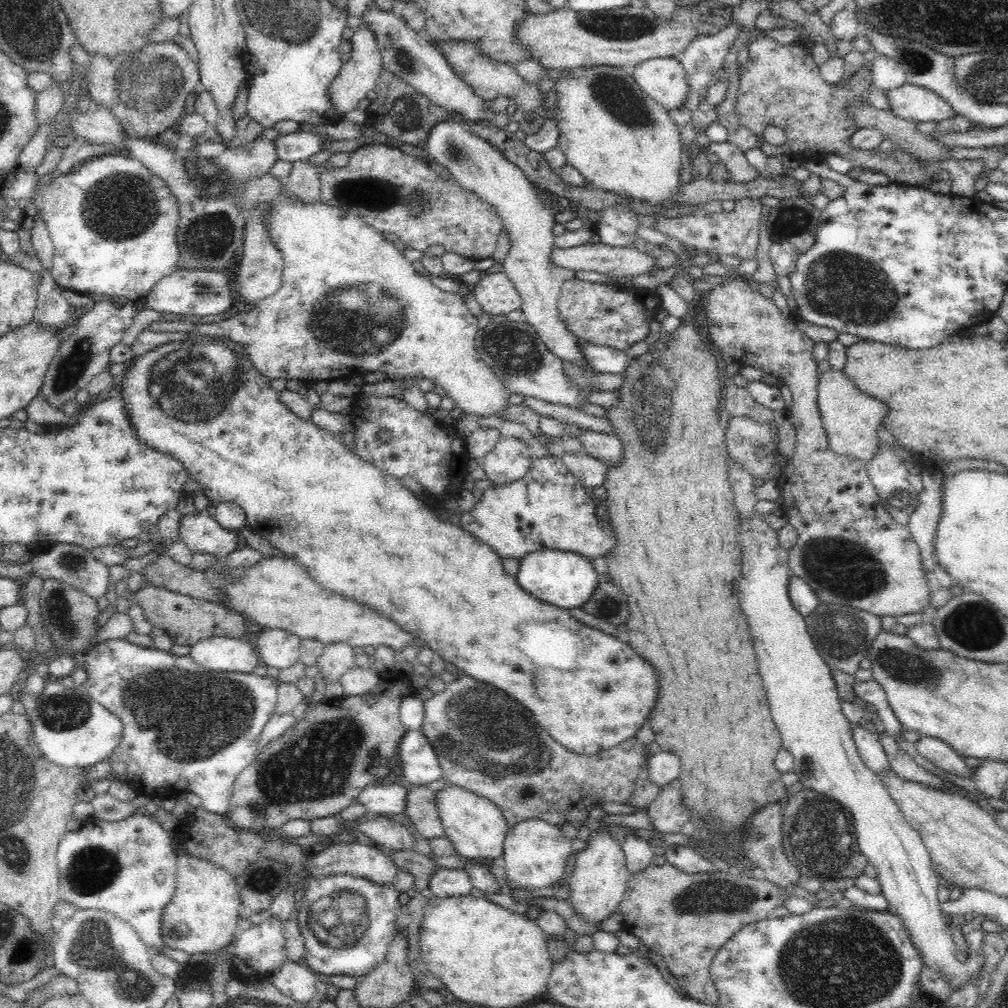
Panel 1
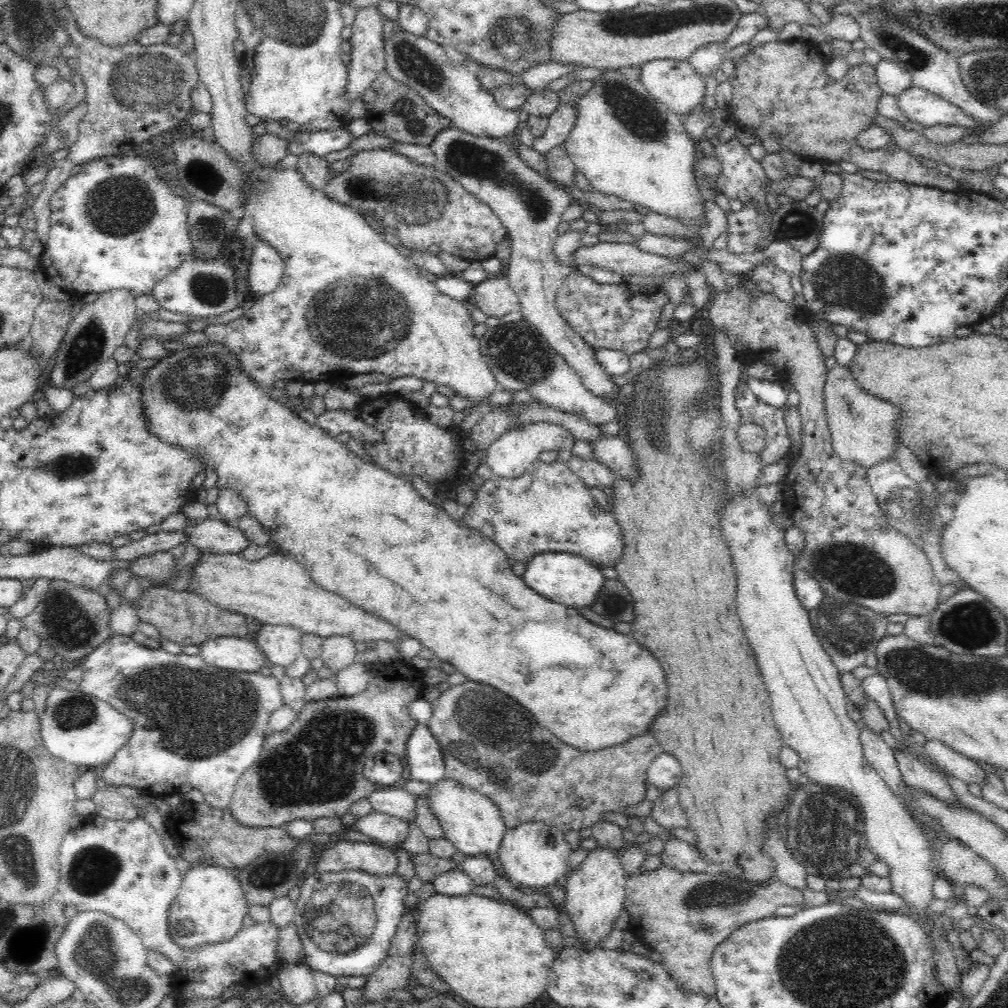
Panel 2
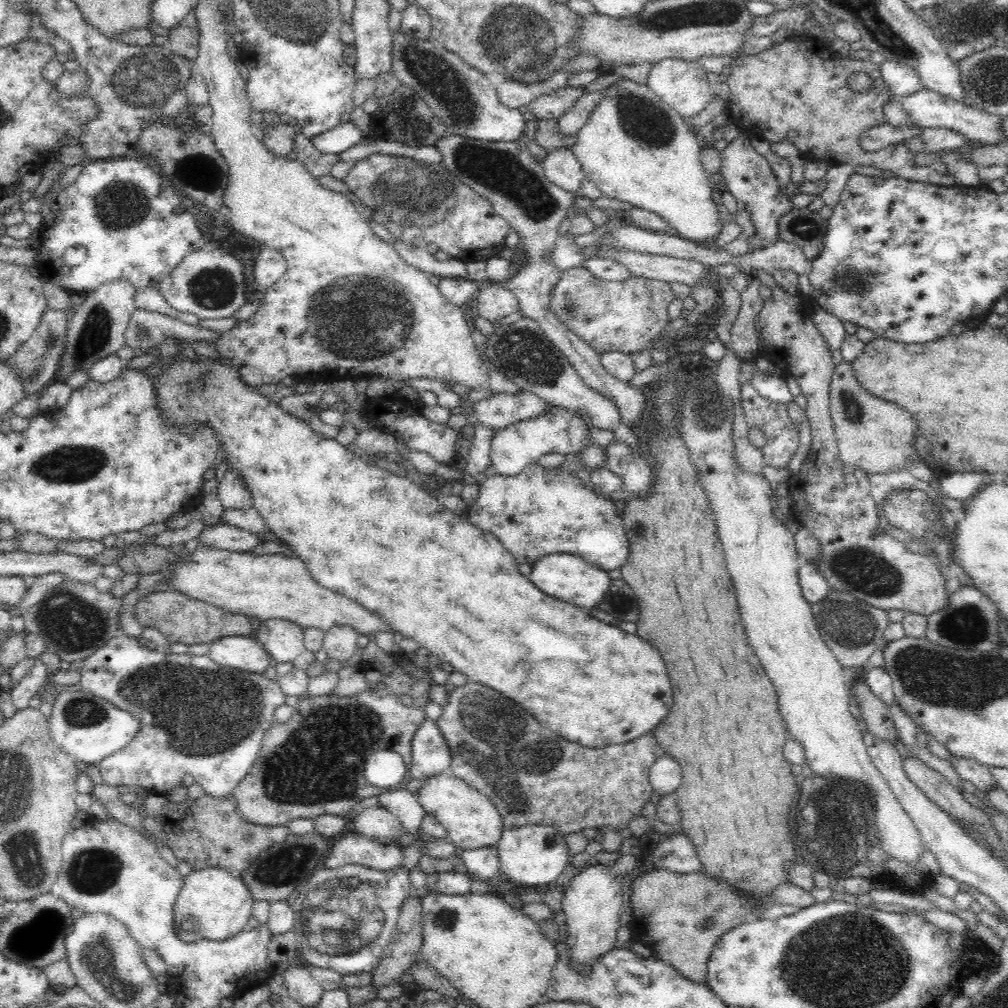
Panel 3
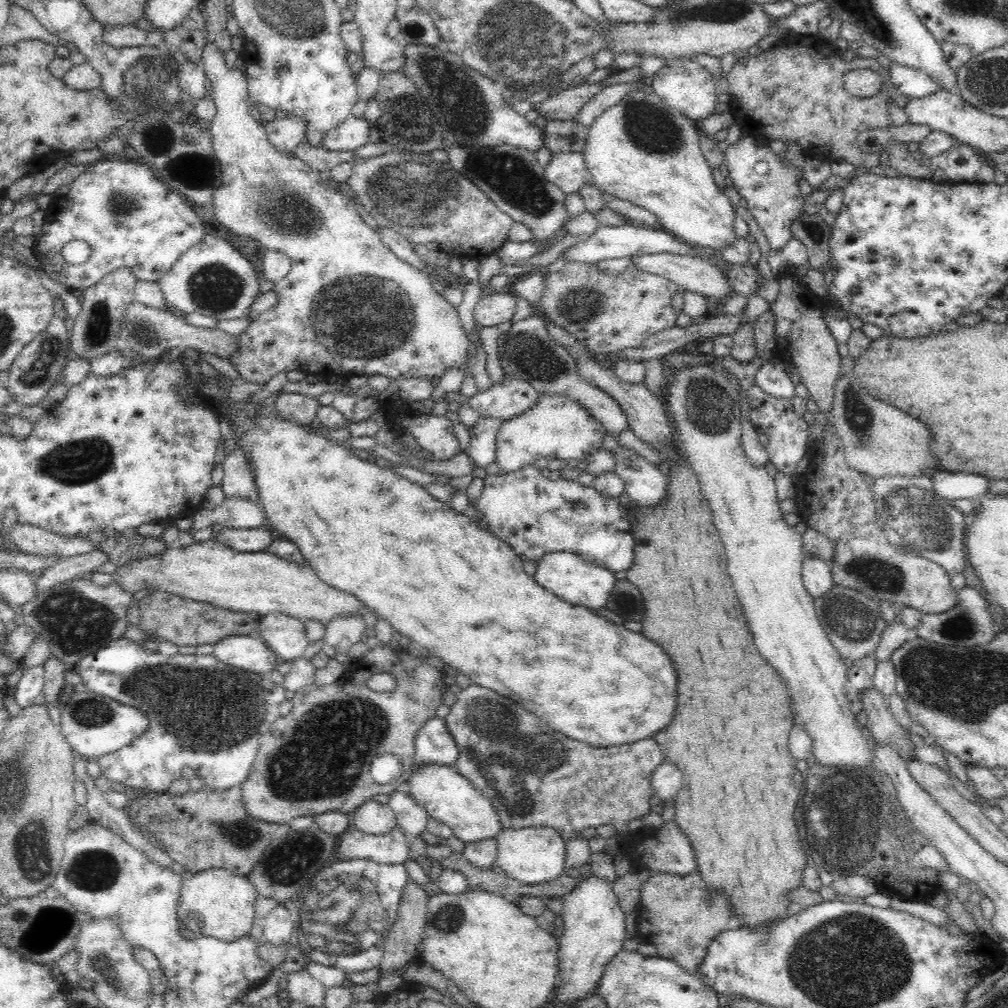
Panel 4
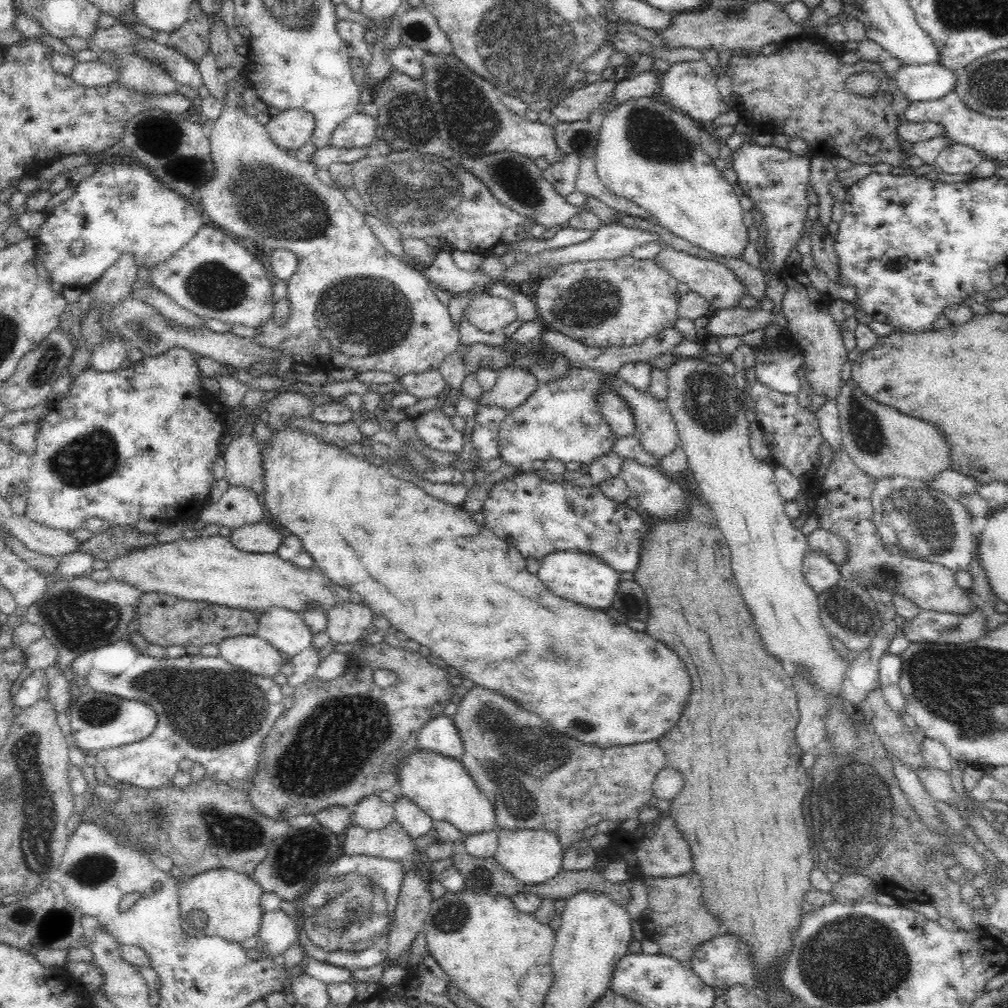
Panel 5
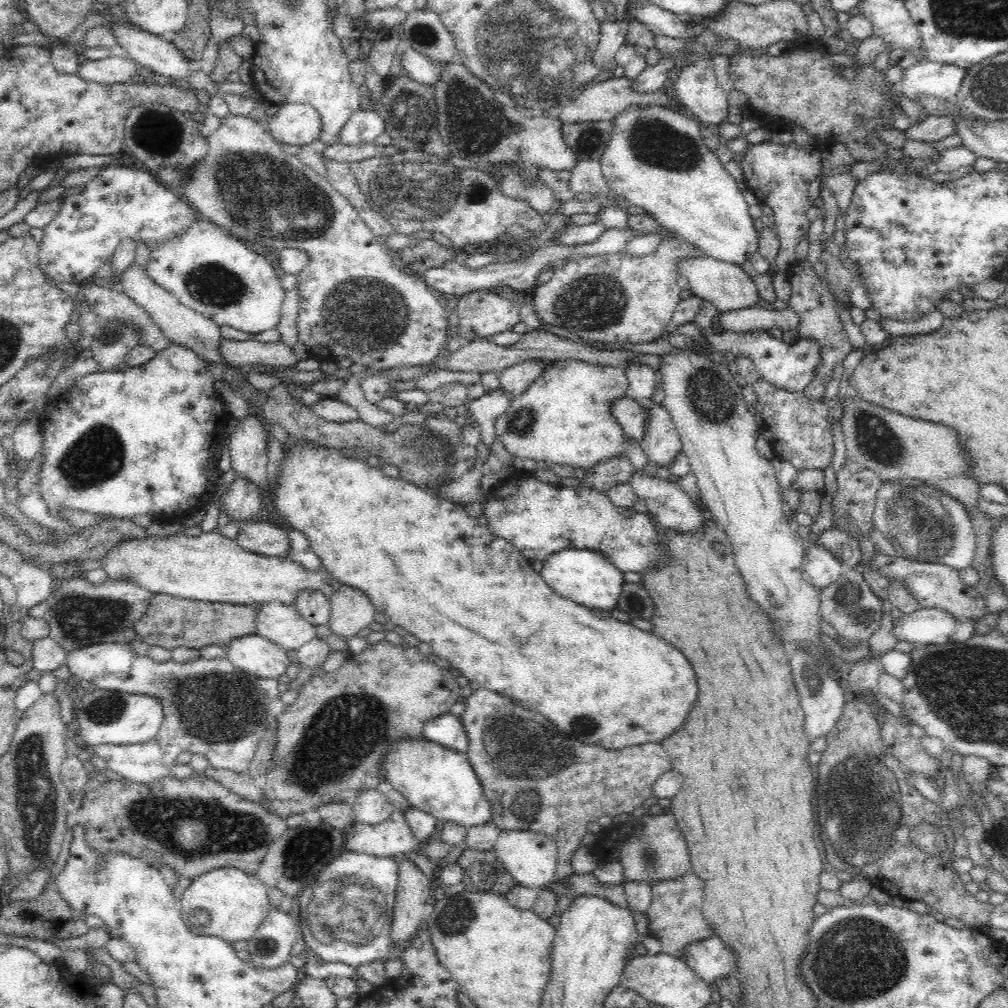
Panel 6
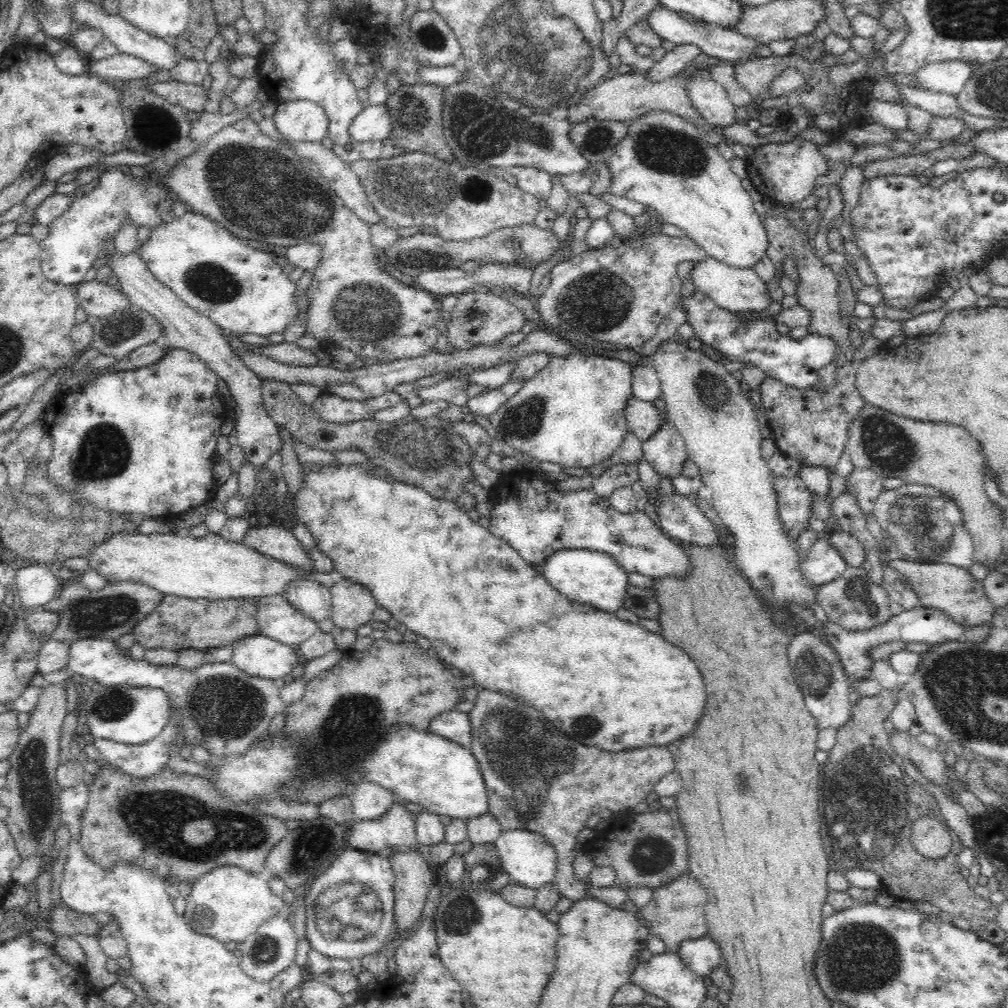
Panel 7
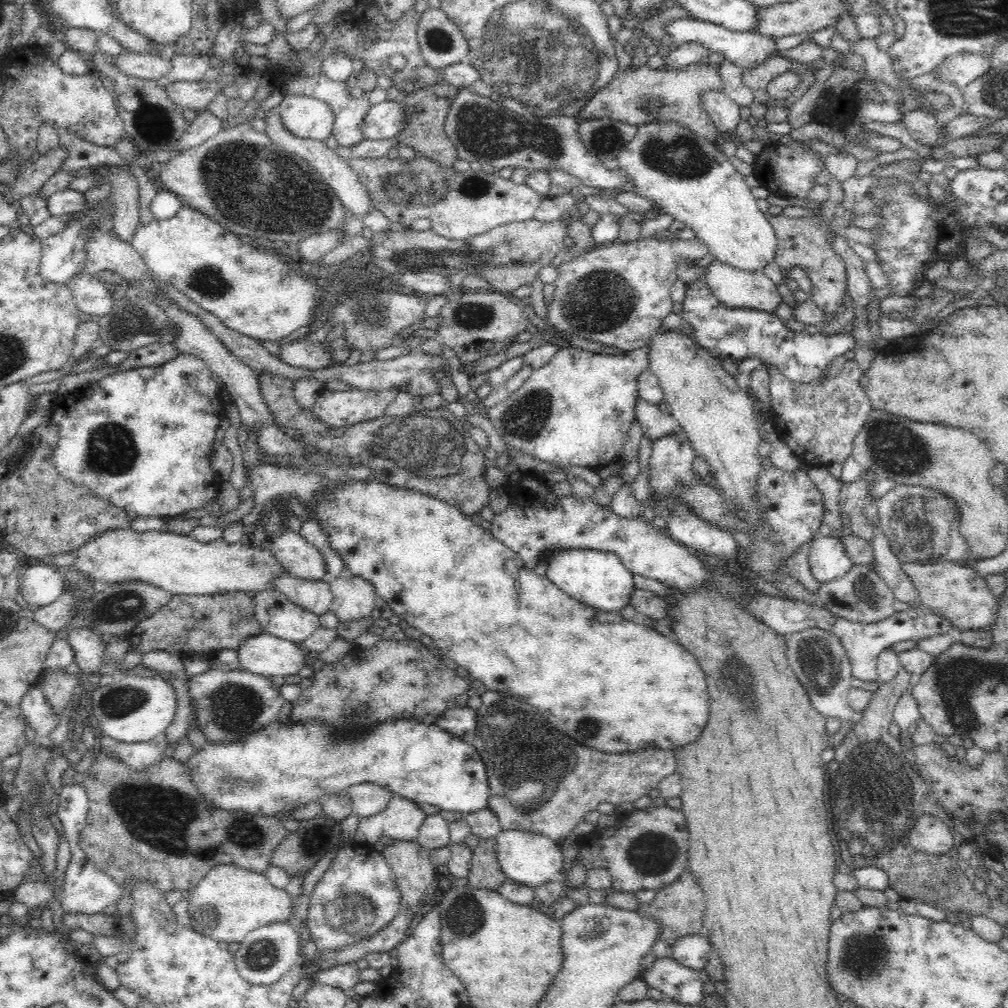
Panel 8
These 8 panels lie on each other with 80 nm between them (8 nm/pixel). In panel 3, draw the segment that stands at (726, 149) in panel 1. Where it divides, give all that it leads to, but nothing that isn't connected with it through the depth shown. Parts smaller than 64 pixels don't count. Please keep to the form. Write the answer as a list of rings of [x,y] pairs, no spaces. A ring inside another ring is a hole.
[[[737,136],[732,142],[721,145],[720,157],[722,165],[719,173],[729,192],[736,200],[745,204],[745,209],[751,212],[752,222],[755,224],[757,235],[767,240],[768,244],[780,241],[778,237],[778,218],[786,214],[792,204],[790,196],[794,196],[794,191],[789,194],[782,194],[776,185],[776,178],[768,166],[765,158],[759,156],[750,145],[750,138]]]

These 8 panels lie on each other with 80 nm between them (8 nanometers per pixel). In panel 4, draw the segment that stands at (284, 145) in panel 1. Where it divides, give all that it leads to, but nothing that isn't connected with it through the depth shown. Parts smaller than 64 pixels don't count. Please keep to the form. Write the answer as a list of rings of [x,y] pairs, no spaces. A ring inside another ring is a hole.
[[[350,115],[338,126],[331,128],[320,140],[320,147],[330,151],[353,151],[369,142],[368,122]]]

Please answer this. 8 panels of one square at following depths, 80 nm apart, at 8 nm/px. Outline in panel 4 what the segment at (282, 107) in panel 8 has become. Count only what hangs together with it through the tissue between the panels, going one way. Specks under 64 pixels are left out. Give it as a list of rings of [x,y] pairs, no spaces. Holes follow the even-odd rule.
[[[289,115],[286,118],[275,119],[267,126],[267,139],[281,154],[292,152],[302,140],[307,138],[306,121],[300,117]]]

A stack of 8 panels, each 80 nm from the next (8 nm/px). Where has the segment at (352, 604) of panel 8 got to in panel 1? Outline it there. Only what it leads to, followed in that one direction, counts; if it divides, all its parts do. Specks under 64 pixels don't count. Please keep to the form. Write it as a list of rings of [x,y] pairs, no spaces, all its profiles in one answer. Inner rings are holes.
[[[326,644],[316,667],[325,683],[336,682],[348,670],[355,667],[354,647],[346,644]]]

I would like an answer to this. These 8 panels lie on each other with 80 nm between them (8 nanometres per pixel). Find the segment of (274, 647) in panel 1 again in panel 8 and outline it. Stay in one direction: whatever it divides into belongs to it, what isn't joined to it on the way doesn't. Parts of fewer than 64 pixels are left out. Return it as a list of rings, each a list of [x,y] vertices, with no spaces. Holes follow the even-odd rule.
[[[279,590],[258,591],[252,597],[261,632],[300,645],[321,627],[318,615],[292,603]]]

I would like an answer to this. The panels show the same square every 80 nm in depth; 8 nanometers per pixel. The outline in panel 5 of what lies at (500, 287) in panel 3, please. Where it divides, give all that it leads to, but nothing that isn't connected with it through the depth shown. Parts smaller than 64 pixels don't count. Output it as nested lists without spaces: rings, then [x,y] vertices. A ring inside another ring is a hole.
[[[486,289],[471,298],[466,318],[481,332],[501,332],[504,326],[517,320],[516,309],[509,296],[494,296]]]

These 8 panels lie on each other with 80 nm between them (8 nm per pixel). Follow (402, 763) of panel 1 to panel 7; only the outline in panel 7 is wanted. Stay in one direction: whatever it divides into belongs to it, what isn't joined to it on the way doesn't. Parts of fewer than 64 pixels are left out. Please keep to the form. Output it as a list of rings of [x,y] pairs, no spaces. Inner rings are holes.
[[[456,709],[443,712],[432,718],[427,730],[444,739],[454,741],[464,748],[469,749],[471,746],[472,733],[470,733],[468,713]]]

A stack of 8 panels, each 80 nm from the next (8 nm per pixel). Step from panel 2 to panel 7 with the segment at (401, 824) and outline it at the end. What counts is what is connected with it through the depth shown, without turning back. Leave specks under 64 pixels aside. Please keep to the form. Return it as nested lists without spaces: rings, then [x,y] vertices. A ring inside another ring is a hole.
[[[362,781],[351,794],[354,821],[376,820],[384,816],[393,805],[393,796],[391,790],[379,784]]]

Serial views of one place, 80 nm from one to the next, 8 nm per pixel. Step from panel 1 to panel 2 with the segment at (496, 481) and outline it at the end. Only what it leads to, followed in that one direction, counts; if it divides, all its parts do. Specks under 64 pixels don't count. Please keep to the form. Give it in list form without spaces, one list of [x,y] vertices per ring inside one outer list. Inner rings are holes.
[[[539,421],[524,426],[519,432],[512,430],[512,432],[507,431],[502,434],[488,447],[484,461],[492,470],[493,477],[516,478],[528,470],[528,467],[538,459],[538,454],[542,450],[569,450],[574,441],[572,434],[560,424]]]

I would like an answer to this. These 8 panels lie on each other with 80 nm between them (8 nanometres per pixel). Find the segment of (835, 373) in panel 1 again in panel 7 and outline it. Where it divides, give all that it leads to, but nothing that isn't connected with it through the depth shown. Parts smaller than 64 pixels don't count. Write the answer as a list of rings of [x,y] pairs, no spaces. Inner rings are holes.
[[[866,405],[860,413],[856,413],[849,425],[847,446],[851,463],[861,469],[872,469],[878,476],[903,478],[907,483],[924,484],[948,496],[962,511],[963,525],[972,535],[973,560],[986,565],[992,570],[994,562],[1002,556],[1006,545],[1007,531],[1002,524],[1001,508],[990,502],[984,491],[984,453],[972,436],[958,426],[921,422],[904,416],[899,416],[880,408]]]

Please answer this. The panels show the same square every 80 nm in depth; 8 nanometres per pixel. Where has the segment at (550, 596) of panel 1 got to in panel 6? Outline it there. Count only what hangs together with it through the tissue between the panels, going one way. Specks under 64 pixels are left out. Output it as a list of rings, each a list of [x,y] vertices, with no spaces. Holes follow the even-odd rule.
[[[564,549],[542,560],[541,577],[552,590],[582,606],[610,611],[616,608],[625,580],[623,572],[604,555],[588,549]]]

